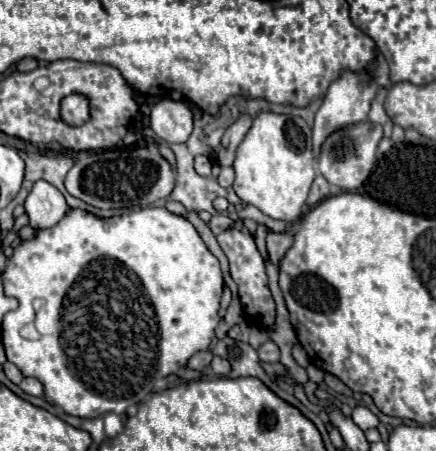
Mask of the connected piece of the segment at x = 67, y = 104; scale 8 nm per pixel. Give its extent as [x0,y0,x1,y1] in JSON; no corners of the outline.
[60,95,90,125]

